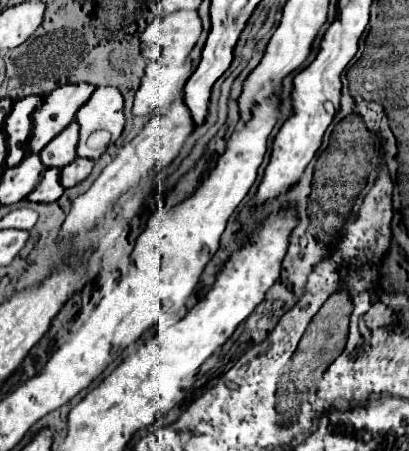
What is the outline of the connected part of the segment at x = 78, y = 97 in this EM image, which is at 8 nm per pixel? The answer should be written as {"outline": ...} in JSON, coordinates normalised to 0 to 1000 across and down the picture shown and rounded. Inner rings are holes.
{"outline":[[[193,184],[139,193],[120,211],[110,211],[100,233],[81,251],[81,286],[56,330],[71,344],[95,339],[139,295],[149,295],[183,264],[183,242],[193,242],[193,233],[203,233],[203,224],[213,224],[227,202],[227,188]]]}

